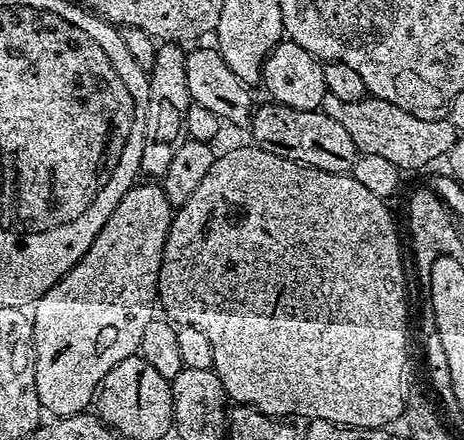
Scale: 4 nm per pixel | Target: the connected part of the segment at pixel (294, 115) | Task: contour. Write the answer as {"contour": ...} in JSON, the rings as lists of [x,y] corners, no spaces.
{"contour":[[[276,104],[268,105],[258,105],[251,115],[252,141],[262,150],[323,172],[347,174],[352,171],[359,157],[355,140],[351,140],[351,135],[338,122],[331,120],[324,110],[296,110]]]}

